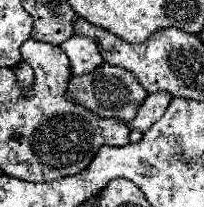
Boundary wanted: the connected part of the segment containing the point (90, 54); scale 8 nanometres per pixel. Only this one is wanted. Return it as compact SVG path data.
M74 34L60 48L66 52L66 56L70 60L72 74L88 74L102 64L102 56L92 38Z

